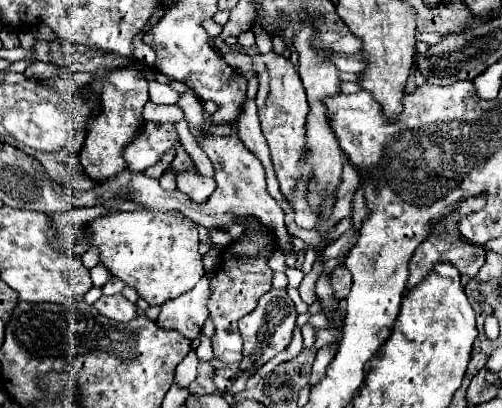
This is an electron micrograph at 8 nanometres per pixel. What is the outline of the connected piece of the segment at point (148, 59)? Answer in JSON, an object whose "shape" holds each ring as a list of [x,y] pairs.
{"shape":[[[142,32],[136,35],[134,38],[134,44],[136,44],[136,50],[134,50],[134,58],[144,62],[146,66],[154,68],[154,62],[156,62],[156,52],[152,52],[152,48],[148,48],[144,42],[142,42]]]}

